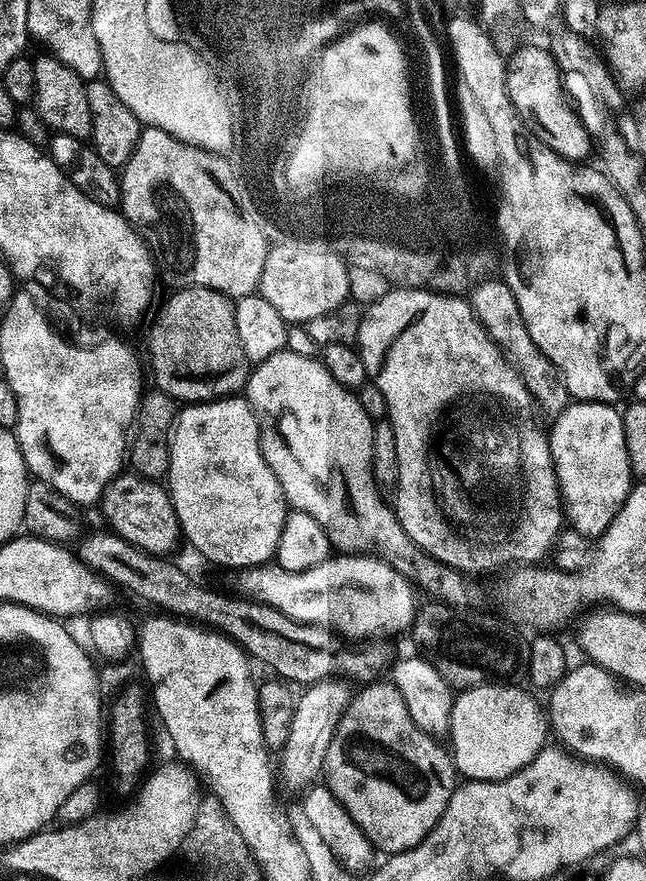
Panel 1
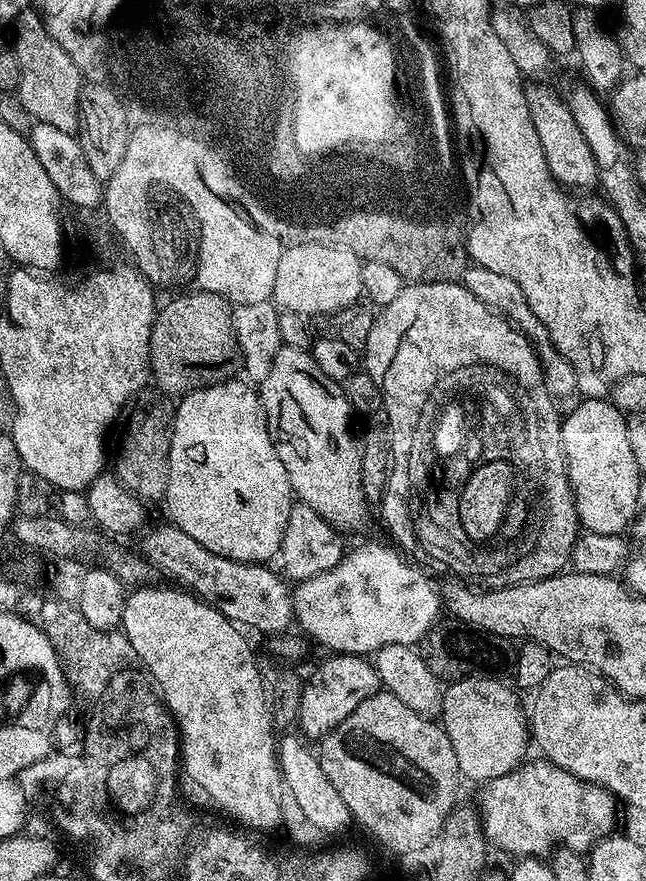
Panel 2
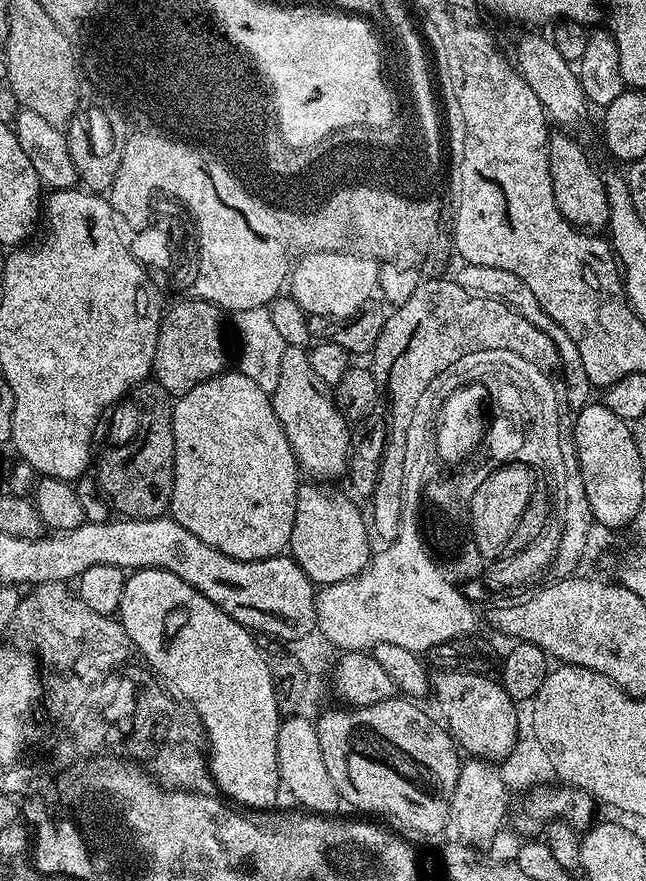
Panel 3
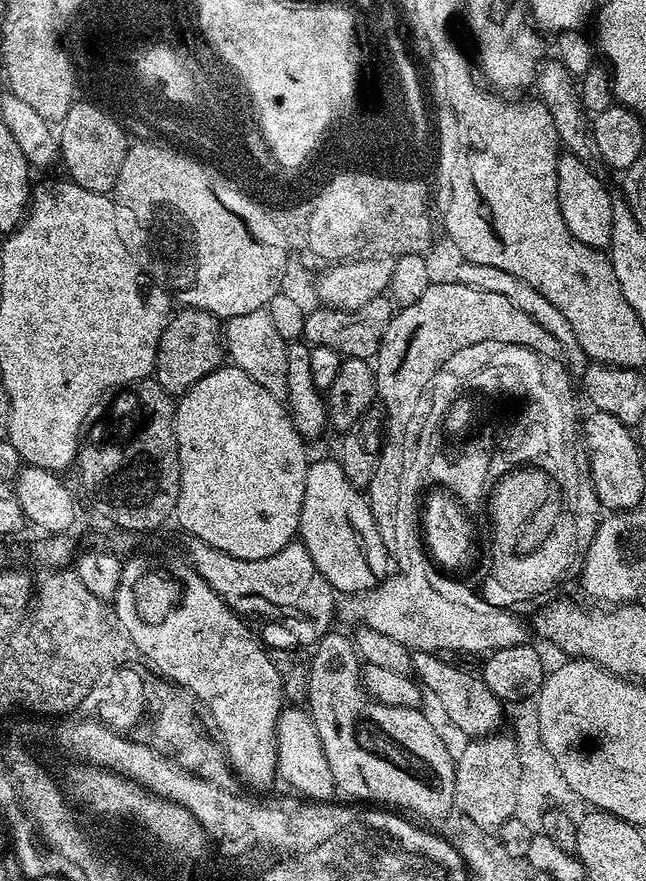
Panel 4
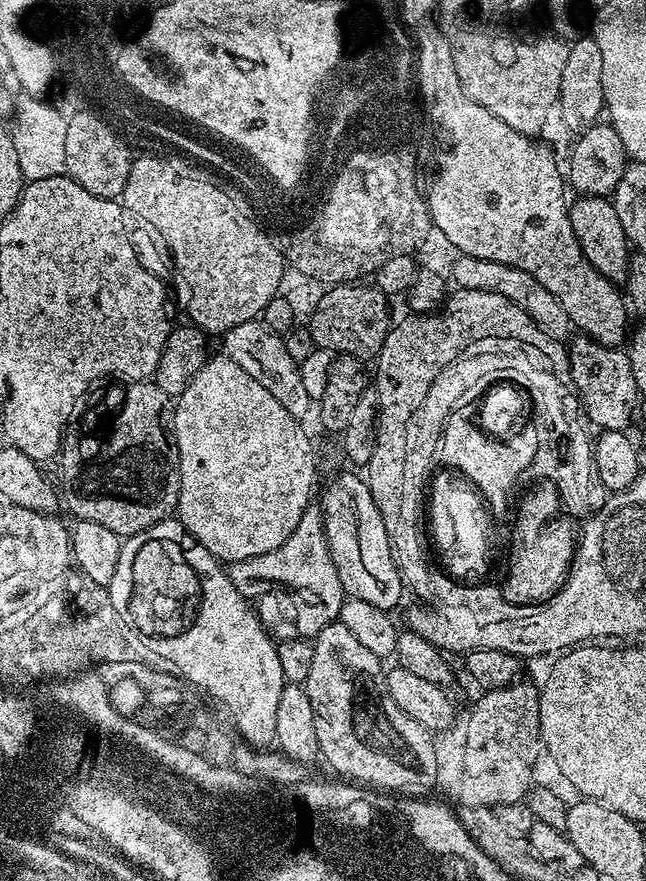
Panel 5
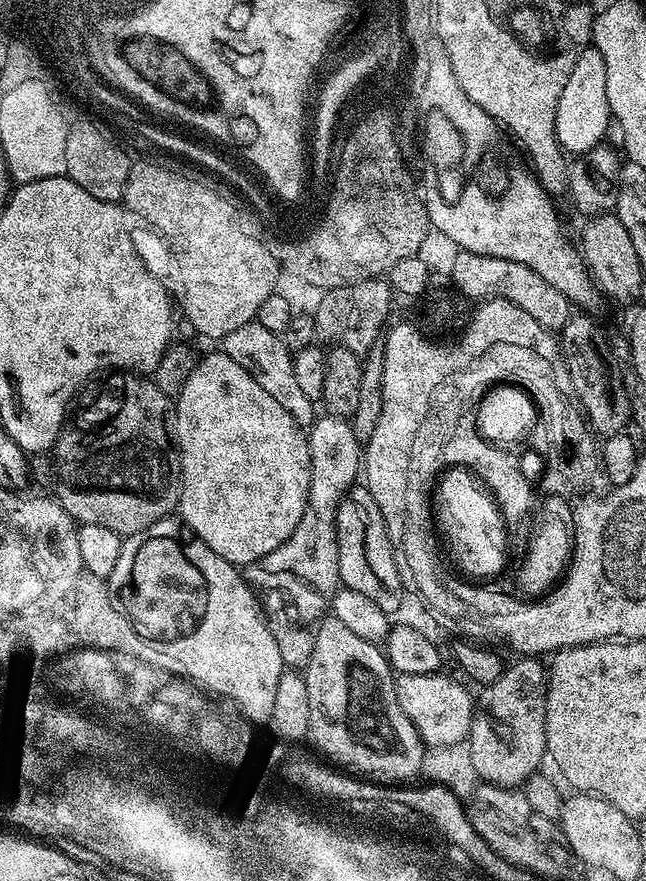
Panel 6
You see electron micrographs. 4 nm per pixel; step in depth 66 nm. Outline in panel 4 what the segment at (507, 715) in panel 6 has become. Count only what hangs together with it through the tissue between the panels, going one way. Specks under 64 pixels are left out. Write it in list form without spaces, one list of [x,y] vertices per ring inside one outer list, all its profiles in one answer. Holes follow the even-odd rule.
[[[495,732],[489,736],[473,737],[456,758],[454,804],[455,811],[474,822],[479,829],[490,827],[490,800],[492,814],[498,814],[498,823],[505,827],[512,819],[510,810],[514,804],[514,784],[518,775],[516,741],[511,735]]]

